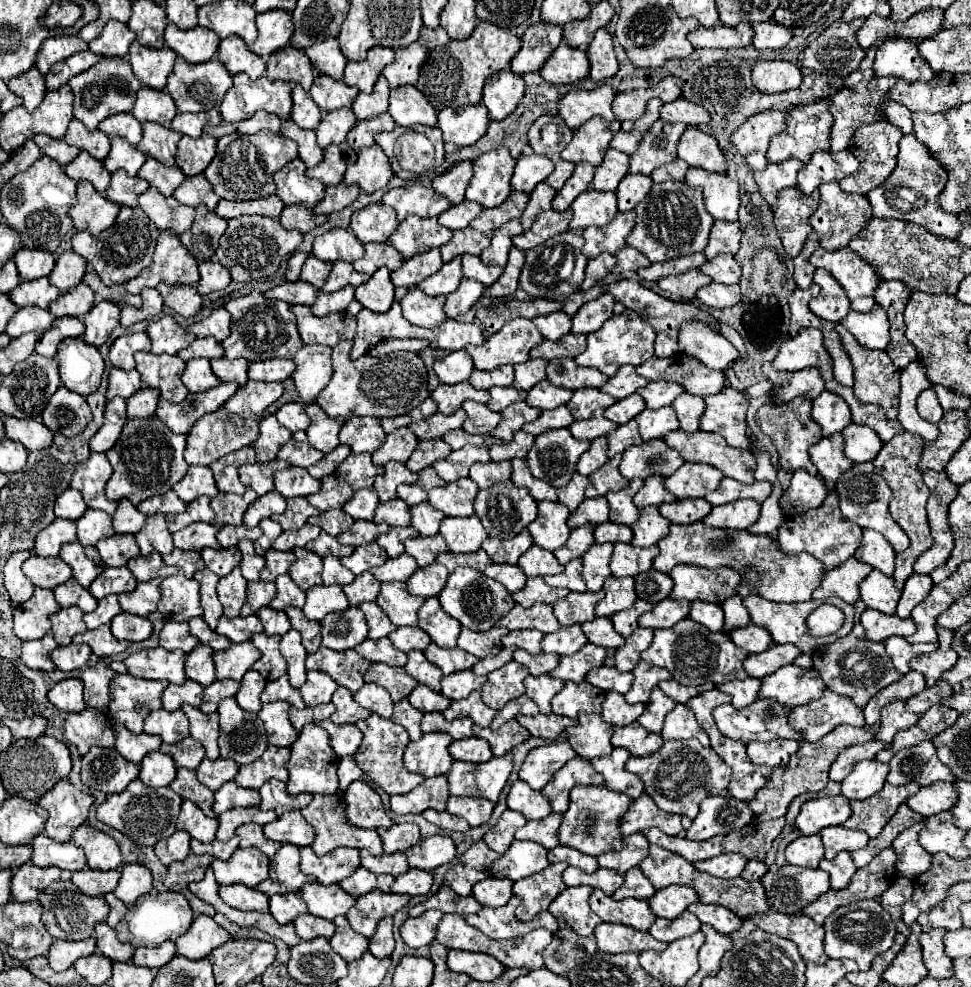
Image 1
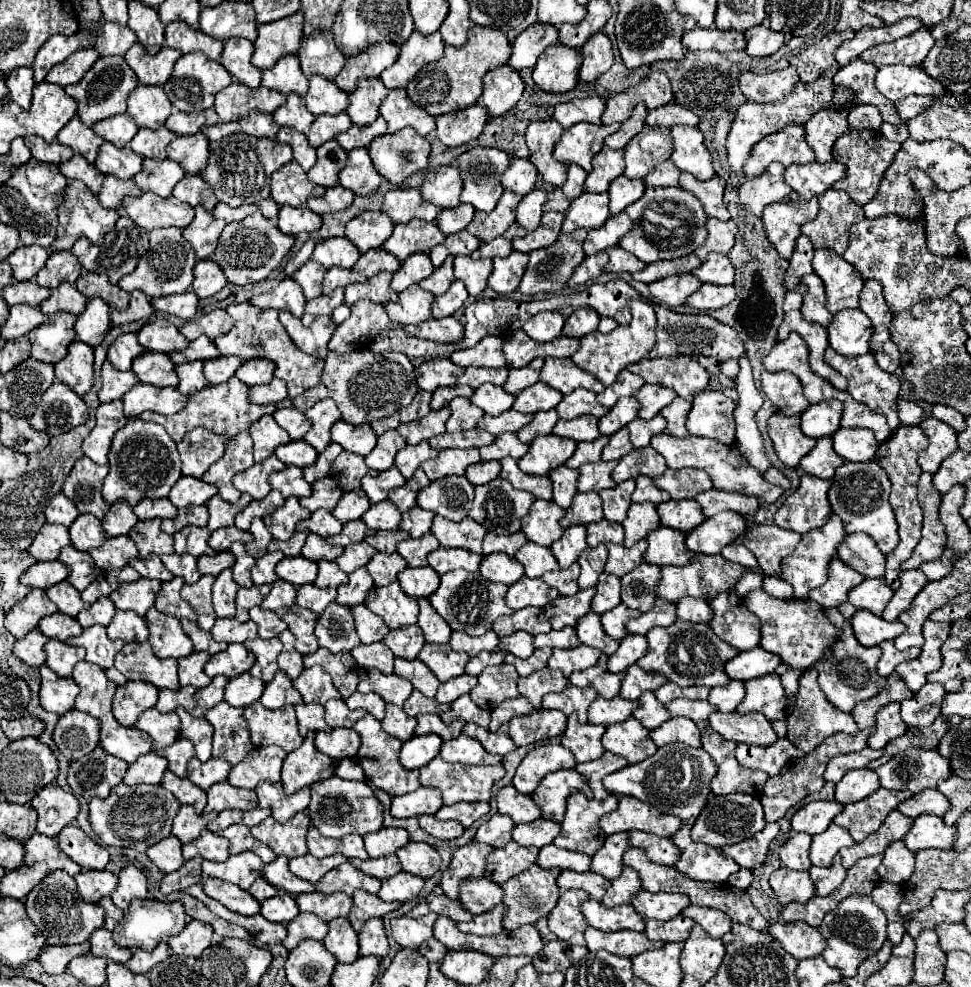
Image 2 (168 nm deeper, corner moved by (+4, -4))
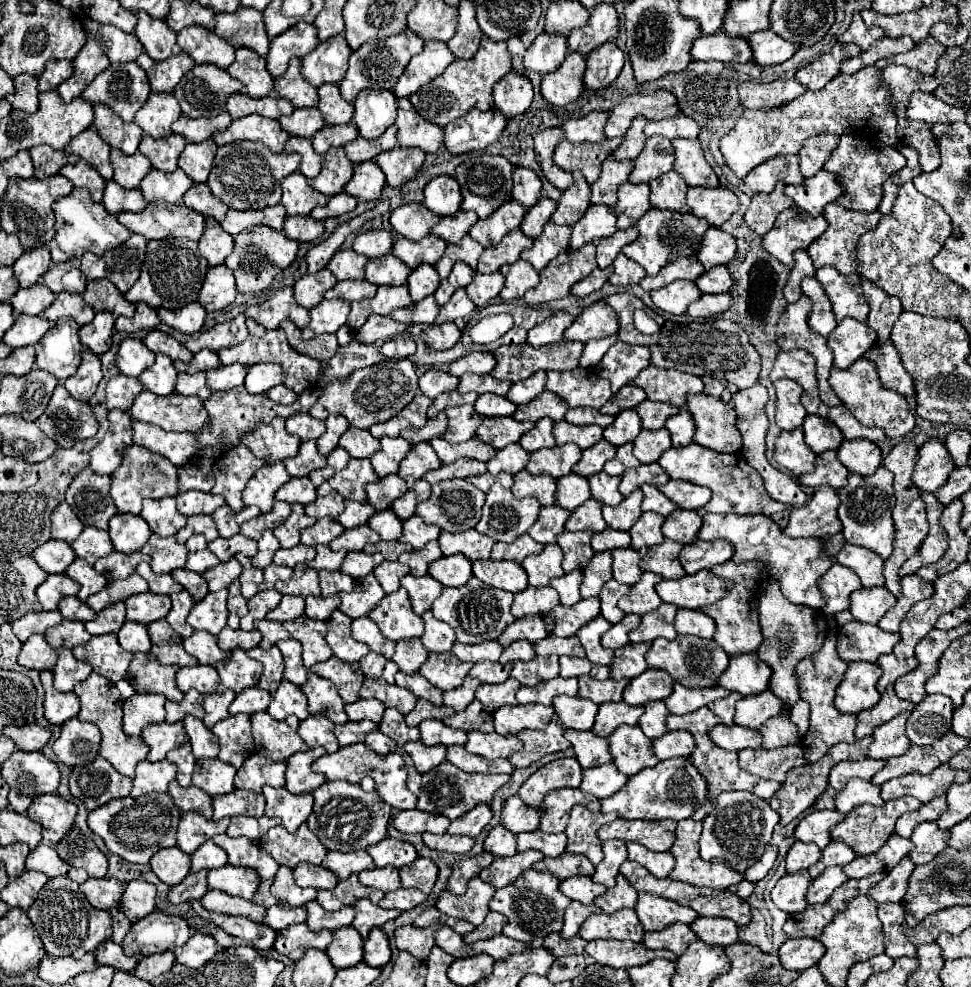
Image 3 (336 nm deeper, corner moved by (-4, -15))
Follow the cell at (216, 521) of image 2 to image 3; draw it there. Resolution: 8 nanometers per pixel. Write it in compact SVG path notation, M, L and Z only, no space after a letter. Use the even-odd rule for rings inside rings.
M225 504L225 506L221 506L213 512L213 520L217 524L219 536L221 538L231 538L231 536L239 534L239 528L241 528L243 522L255 518L257 514L259 514L259 508L255 508L255 506L243 508L241 512L231 512L231 508Z

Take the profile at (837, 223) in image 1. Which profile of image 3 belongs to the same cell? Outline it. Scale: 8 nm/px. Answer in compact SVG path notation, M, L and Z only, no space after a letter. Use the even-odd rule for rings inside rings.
M835 202L827 204L823 210L823 216L827 220L827 230L823 232L823 236L819 236L811 246L809 246L809 256L815 264L815 268L823 268L823 266L833 266L835 270L839 270L841 274L855 274L857 272L857 240L861 234L865 234L867 230L875 228L879 222L879 210L875 212L853 212L853 210L845 210L841 206L837 206Z

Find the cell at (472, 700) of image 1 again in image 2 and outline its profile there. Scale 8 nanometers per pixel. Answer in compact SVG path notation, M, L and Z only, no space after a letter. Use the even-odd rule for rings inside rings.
M463 695L459 697L457 701L451 703L451 711L443 713L441 719L445 723L453 723L455 719L463 719L463 721L471 721L471 723L477 723L481 727L489 727L489 711L477 707L469 695Z

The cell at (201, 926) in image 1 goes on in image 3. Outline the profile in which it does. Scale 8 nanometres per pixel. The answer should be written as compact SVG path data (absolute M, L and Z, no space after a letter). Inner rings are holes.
M197 932L183 946L175 946L175 960L189 968L201 968L215 956L215 940L209 934Z

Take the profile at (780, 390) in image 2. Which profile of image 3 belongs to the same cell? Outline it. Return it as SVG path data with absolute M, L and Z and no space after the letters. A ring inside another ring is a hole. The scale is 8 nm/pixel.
M777 380L777 424L803 424L803 418L807 416L803 404L801 404L801 388L795 380Z

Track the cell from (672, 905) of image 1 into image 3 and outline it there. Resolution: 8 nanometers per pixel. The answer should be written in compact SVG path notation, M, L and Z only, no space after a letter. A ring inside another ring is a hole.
M641 892L635 904L635 912L645 930L657 930L655 926L667 926L673 922L691 924L697 918L697 912L689 906L681 906L667 898L659 898L649 892Z

